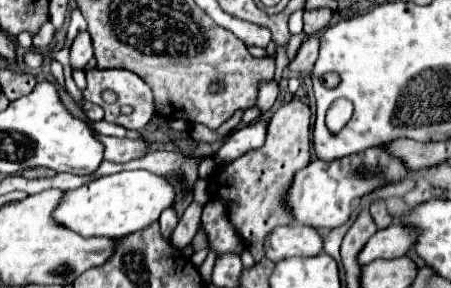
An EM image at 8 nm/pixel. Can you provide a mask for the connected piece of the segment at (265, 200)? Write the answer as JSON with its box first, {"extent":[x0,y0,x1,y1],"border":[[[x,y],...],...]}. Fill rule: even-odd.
{"extent":[209,99,311,261],"border":[[[291,99],[269,119],[267,139],[263,147],[247,151],[233,163],[219,165],[219,169],[209,177],[211,199],[223,199],[227,203],[229,217],[255,261],[261,261],[265,257],[263,237],[267,237],[267,233],[275,227],[291,223],[291,213],[287,213],[283,205],[283,193],[287,191],[291,177],[299,169],[307,167],[311,159],[311,147],[309,105],[299,99]]]}

